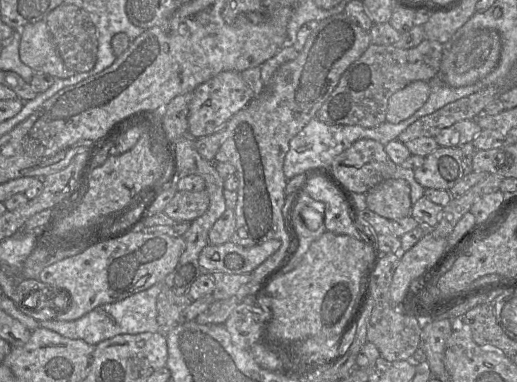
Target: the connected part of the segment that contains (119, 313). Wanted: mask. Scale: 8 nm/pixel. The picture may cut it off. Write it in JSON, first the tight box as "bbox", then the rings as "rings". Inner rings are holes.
{"bbox":[39,282,164,346],"rings":[[[158,282],[150,288],[135,293],[121,301],[98,306],[74,321],[49,320],[41,321],[39,324],[40,327],[54,331],[64,337],[81,339],[94,346],[101,341],[120,334],[156,333],[159,331],[156,301],[163,287],[164,283]]]}

